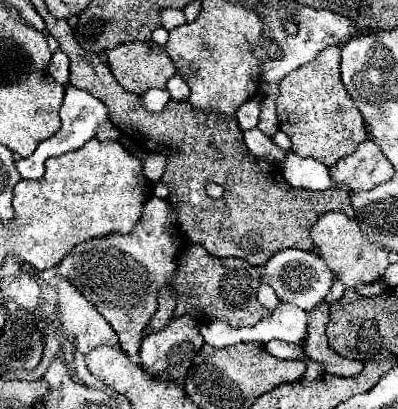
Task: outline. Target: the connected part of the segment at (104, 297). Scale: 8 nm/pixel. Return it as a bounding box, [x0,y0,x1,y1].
[59,197,187,357]

